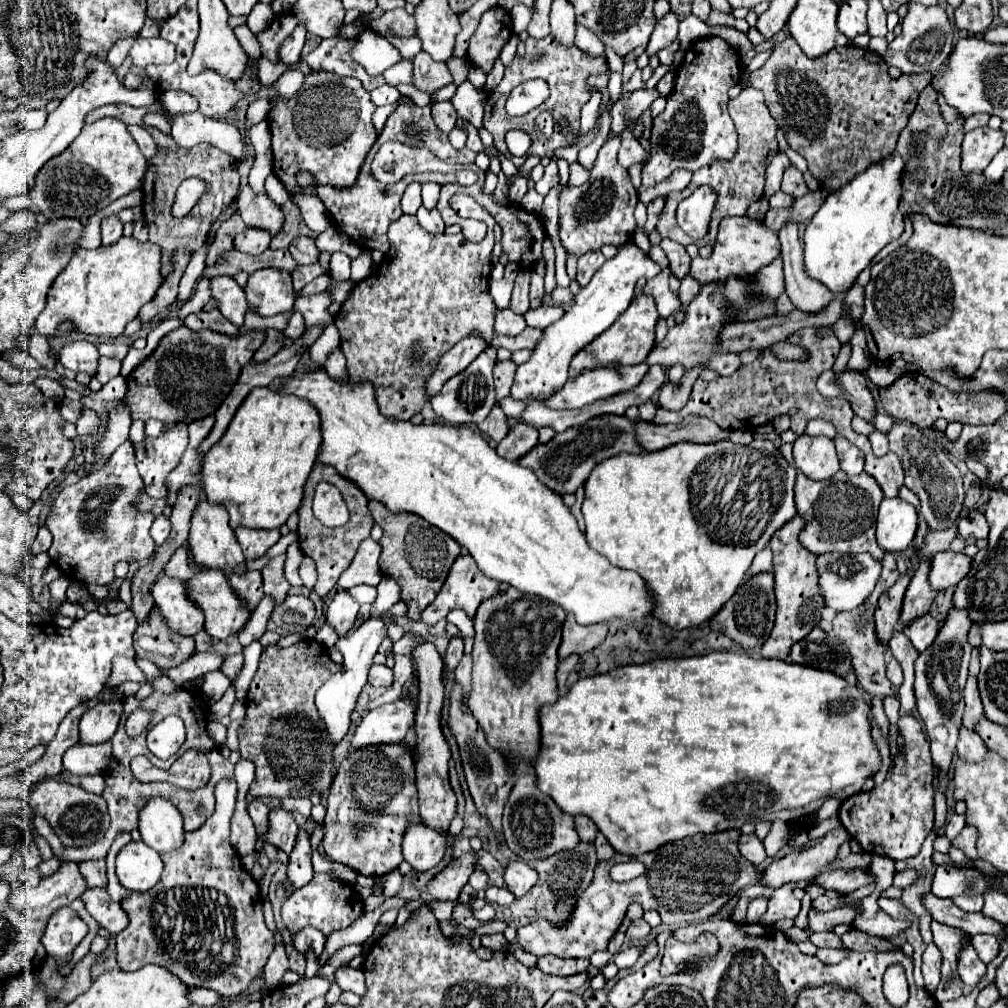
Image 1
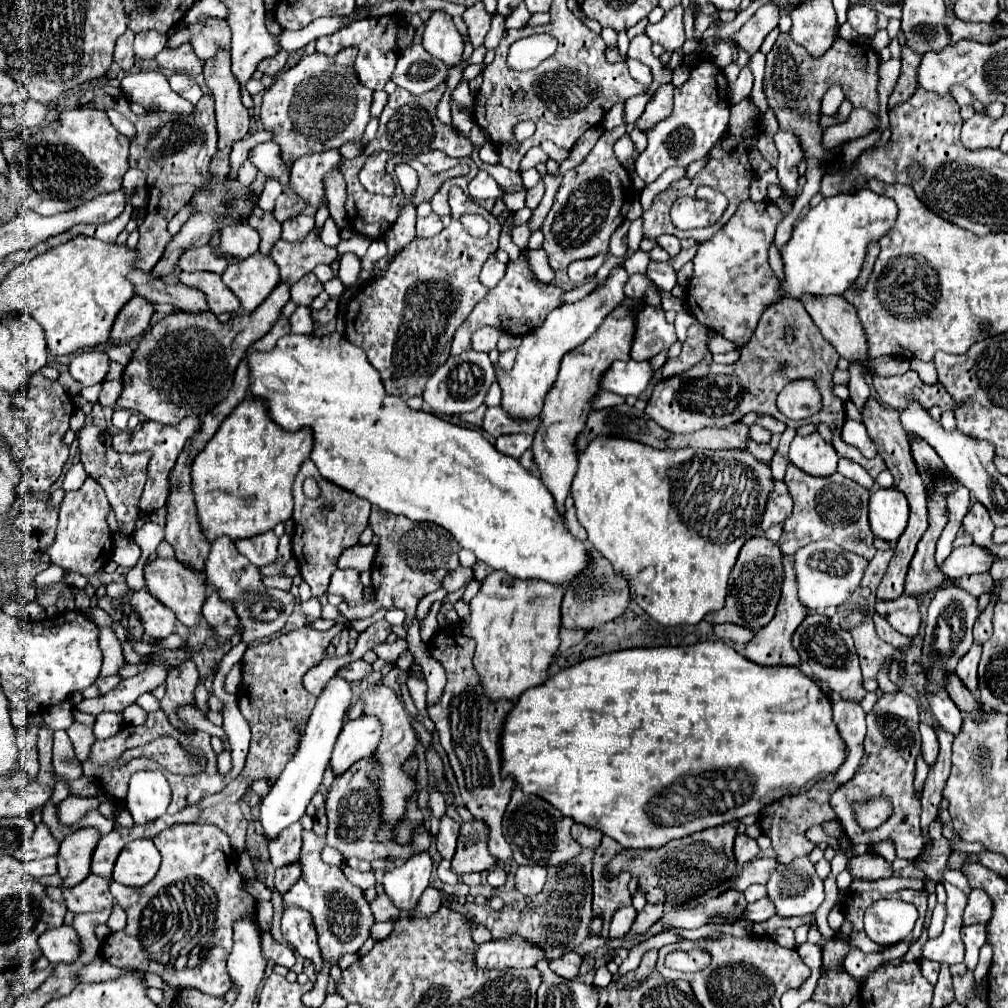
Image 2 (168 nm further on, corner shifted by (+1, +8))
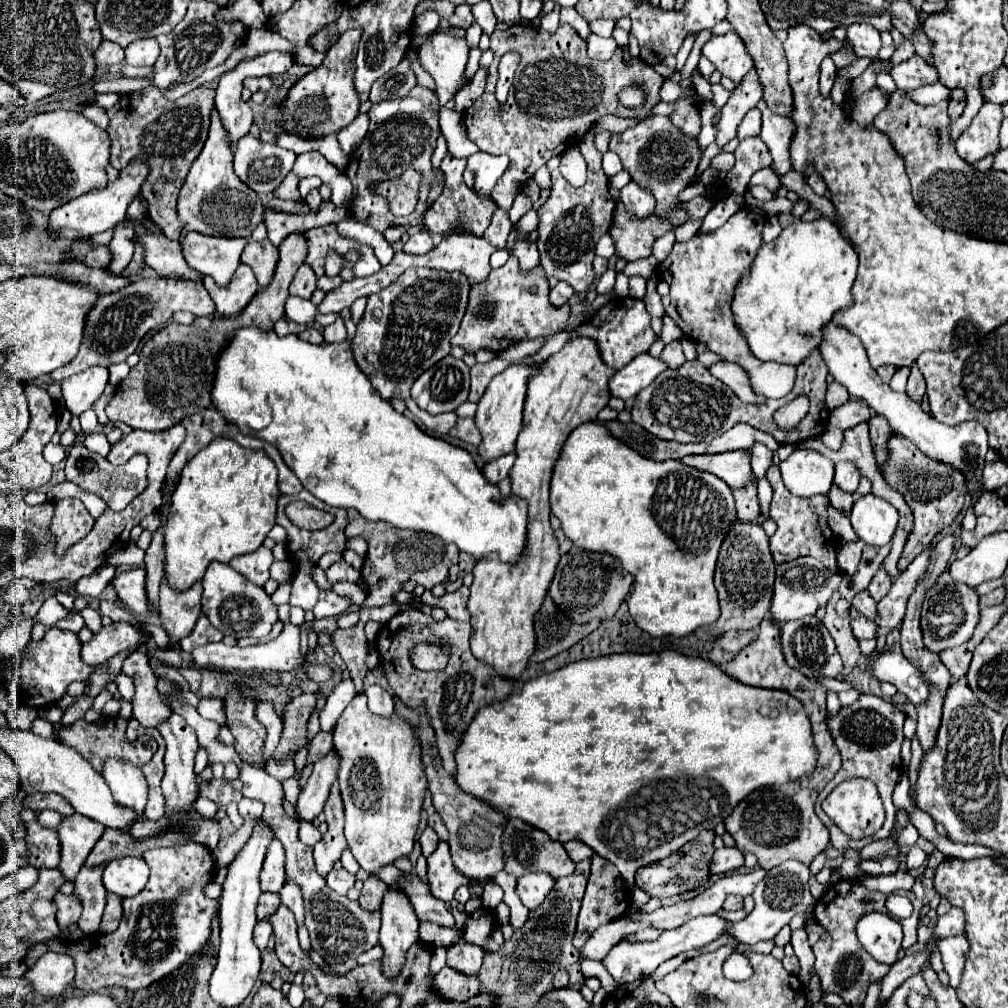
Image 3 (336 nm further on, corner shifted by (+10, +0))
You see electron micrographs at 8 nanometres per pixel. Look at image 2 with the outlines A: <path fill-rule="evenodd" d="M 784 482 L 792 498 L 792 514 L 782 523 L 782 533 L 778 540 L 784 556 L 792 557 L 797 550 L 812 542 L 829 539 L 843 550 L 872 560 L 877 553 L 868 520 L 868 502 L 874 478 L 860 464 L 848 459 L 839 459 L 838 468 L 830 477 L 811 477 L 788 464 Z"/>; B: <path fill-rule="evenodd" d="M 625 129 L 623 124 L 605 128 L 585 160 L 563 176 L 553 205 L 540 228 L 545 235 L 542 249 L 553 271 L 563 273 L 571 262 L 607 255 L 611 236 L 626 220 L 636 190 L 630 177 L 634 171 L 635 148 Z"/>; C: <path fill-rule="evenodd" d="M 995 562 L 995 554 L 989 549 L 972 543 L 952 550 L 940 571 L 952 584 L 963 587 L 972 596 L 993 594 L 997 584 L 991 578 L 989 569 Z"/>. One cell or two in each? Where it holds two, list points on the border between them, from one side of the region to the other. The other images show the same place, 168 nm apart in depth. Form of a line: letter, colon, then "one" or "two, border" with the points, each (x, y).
A: two, border (836, 471), (853, 480), (870, 490)
B: two, border (626, 134), (613, 145), (613, 150), (616, 157), (630, 172)
C: two, border (988, 572), (966, 574), (950, 581)

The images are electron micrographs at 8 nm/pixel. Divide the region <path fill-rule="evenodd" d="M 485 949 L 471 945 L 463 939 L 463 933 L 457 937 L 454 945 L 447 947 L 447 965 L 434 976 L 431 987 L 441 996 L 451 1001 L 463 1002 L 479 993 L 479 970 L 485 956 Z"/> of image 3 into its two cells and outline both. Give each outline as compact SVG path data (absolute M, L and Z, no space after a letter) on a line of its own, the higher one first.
M463 933L457 937L454 945L447 947L447 965L463 974L479 974L485 949L471 945L463 939Z
M448 965L431 981L431 987L451 1001L463 1002L479 993L479 974L463 974Z

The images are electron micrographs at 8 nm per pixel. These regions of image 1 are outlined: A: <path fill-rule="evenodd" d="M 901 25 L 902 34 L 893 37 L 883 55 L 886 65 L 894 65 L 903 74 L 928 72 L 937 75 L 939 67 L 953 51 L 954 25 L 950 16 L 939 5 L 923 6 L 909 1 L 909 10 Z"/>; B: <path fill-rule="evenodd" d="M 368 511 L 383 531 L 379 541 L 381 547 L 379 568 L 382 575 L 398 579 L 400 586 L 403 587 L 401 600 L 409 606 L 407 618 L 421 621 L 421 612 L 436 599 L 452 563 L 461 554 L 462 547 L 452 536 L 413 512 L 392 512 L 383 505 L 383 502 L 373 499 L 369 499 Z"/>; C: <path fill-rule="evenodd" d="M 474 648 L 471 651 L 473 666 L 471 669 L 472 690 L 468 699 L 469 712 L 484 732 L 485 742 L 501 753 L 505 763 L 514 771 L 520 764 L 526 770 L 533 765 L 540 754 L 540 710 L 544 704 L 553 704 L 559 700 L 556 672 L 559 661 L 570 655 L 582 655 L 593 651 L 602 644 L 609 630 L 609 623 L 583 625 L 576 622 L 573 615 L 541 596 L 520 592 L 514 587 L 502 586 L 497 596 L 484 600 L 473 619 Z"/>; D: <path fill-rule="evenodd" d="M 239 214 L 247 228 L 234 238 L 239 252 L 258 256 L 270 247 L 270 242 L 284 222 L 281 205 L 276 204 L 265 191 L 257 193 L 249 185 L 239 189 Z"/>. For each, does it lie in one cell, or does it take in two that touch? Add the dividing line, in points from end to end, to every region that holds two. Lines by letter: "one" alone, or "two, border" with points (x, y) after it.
A: one
B: one
C: two, border (567, 615), (562, 625), (560, 642), (556, 652), (559, 660)
D: two, border (247, 227), (263, 227), (273, 234)

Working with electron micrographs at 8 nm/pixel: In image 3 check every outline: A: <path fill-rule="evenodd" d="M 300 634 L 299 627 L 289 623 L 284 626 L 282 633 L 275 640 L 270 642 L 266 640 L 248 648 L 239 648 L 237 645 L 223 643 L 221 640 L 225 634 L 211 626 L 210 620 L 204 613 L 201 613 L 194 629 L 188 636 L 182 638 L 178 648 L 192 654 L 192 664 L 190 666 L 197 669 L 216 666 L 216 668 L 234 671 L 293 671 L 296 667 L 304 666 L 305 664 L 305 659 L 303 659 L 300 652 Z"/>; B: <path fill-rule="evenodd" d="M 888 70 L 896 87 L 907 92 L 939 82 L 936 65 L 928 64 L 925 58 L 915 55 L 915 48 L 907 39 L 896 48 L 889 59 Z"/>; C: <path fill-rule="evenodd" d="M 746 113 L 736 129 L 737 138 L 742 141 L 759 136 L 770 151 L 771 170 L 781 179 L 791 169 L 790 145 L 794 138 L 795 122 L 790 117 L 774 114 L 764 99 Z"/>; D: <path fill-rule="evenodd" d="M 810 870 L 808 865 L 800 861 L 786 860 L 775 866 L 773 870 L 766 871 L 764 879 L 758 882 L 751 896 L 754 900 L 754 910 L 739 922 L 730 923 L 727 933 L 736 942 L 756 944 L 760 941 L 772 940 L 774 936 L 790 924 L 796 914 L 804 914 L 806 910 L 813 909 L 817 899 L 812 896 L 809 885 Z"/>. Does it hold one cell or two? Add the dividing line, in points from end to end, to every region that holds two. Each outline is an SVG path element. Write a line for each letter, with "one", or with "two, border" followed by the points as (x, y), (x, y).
A: two, border (220, 641), (205, 643), (190, 652)
B: two, border (915, 55), (911, 55), (895, 64), (889, 70)
C: two, border (757, 106), (761, 112), (761, 131), (759, 135)
D: one

